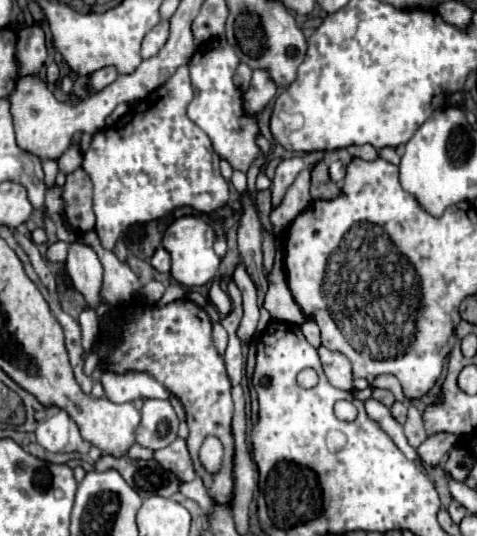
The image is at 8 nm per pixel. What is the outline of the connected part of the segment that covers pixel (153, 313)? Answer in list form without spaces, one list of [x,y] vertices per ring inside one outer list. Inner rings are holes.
[[[188,298],[174,300],[164,306],[150,306],[144,300],[134,300],[120,304],[116,312],[106,316],[108,328],[98,346],[98,358],[104,370],[126,374],[126,372],[146,372],[154,376],[162,386],[168,388],[184,406],[186,422],[190,428],[188,450],[194,460],[196,474],[204,480],[210,494],[216,502],[228,504],[232,498],[232,458],[234,458],[234,440],[230,430],[232,420],[232,398],[230,398],[230,380],[224,368],[222,356],[212,344],[212,322],[204,308],[196,306]],[[124,320],[120,328],[116,322]],[[206,436],[218,436],[224,446],[224,462],[218,472],[206,472],[198,460],[198,448]]]

